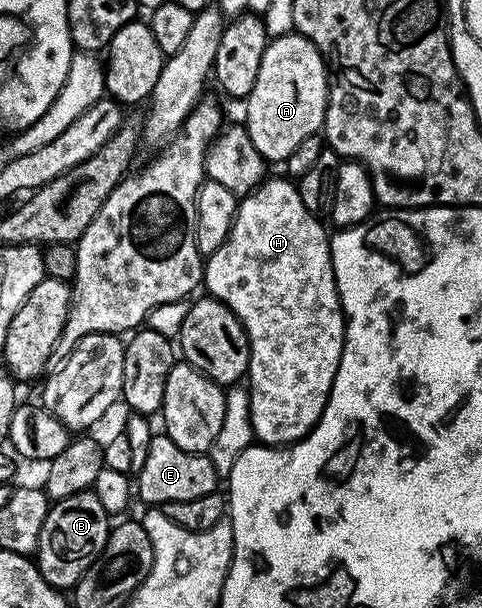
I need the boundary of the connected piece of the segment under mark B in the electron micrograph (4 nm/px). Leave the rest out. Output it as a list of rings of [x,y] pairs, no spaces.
[[[93,491],[69,495],[65,499],[54,502],[45,515],[45,523],[41,527],[39,548],[33,557],[39,567],[39,574],[60,591],[74,590],[76,583],[89,571],[89,567],[101,555],[107,546],[107,537],[113,528],[105,507],[101,507],[101,499]]]

